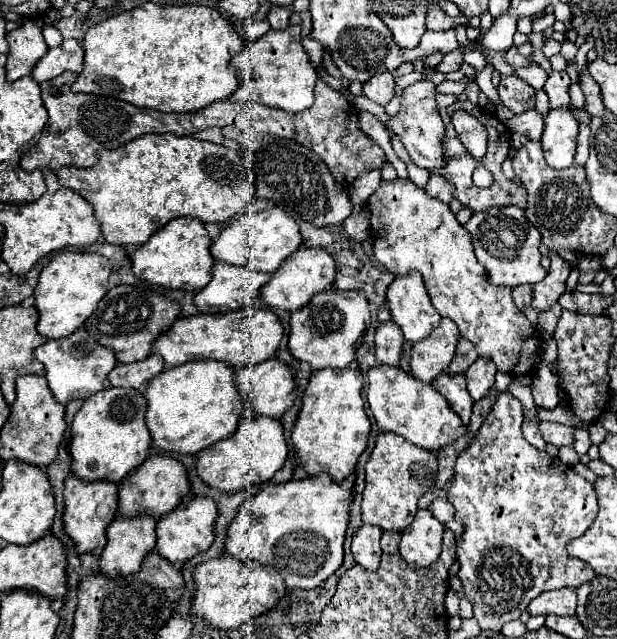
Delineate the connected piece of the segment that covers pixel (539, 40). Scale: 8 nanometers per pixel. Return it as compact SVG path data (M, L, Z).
M544 32L530 33L528 37L533 47L533 59L547 72L547 74L550 74L553 71L550 61L542 53L542 47L545 43L543 33Z

